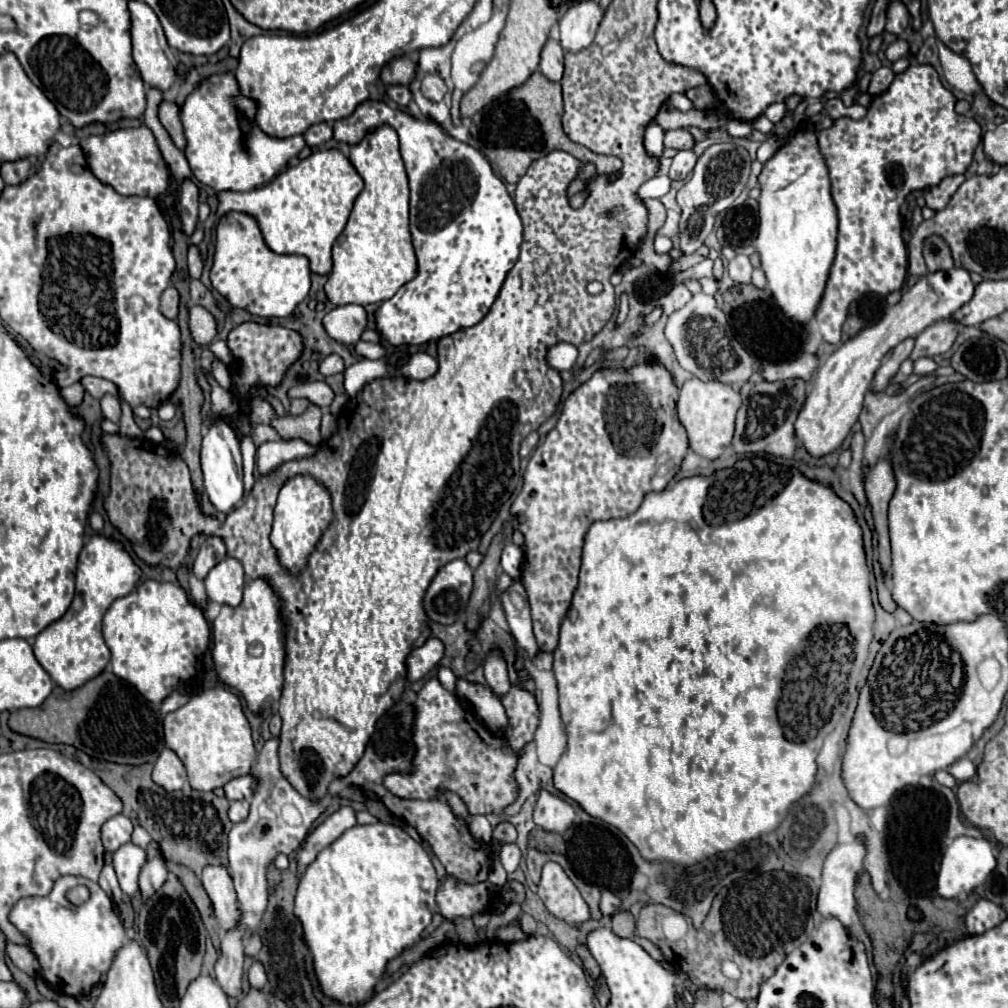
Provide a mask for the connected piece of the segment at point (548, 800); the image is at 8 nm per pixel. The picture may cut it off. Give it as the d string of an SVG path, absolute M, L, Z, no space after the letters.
M541 789L537 795L537 807L535 807L535 823L543 827L545 831L563 833L573 825L575 811L571 803L565 799L549 793L547 789Z

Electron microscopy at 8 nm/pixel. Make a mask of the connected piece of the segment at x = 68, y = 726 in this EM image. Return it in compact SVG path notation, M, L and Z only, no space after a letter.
M111 669L101 671L97 677L73 691L55 687L39 707L13 711L9 717L9 727L17 733L47 743L73 745L95 759L125 765L155 763L161 749L165 747L163 723L157 709L145 701L133 685L117 677Z

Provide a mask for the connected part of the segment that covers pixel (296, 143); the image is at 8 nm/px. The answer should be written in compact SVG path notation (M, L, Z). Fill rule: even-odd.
M211 75L201 81L201 85L187 97L181 121L187 135L187 149L185 155L189 159L191 171L195 179L213 187L215 191L231 189L231 191L249 191L269 183L277 173L281 173L291 157L295 157L303 147L303 135L287 137L287 139L273 139L261 133L257 127L251 129L247 137L247 147L243 145L243 135L237 125L237 111L245 111L247 117L253 119L255 103L247 97L241 97L237 89L235 77L229 75Z

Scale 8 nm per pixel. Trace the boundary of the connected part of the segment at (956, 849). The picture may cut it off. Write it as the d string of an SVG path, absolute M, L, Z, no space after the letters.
M957 837L943 851L941 869L939 869L939 875L937 875L937 893L945 899L964 901L977 885L981 885L987 879L987 875L995 869L995 865L997 865L997 861L995 861L993 849L991 849L987 839Z

